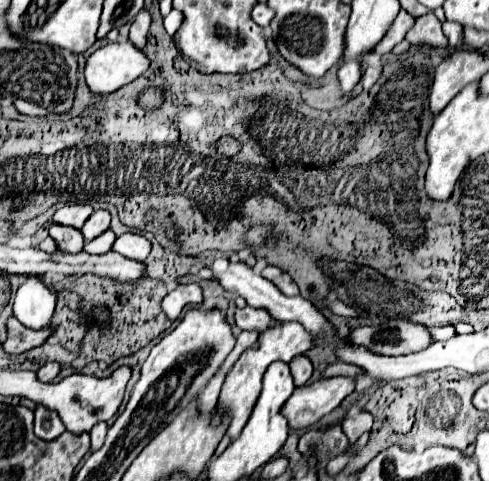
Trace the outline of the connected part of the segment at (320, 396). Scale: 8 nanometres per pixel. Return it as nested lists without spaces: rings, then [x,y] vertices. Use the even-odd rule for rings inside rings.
[[[321,378],[309,386],[295,388],[283,406],[283,416],[293,430],[307,430],[325,414],[333,412],[355,390],[355,378]]]

